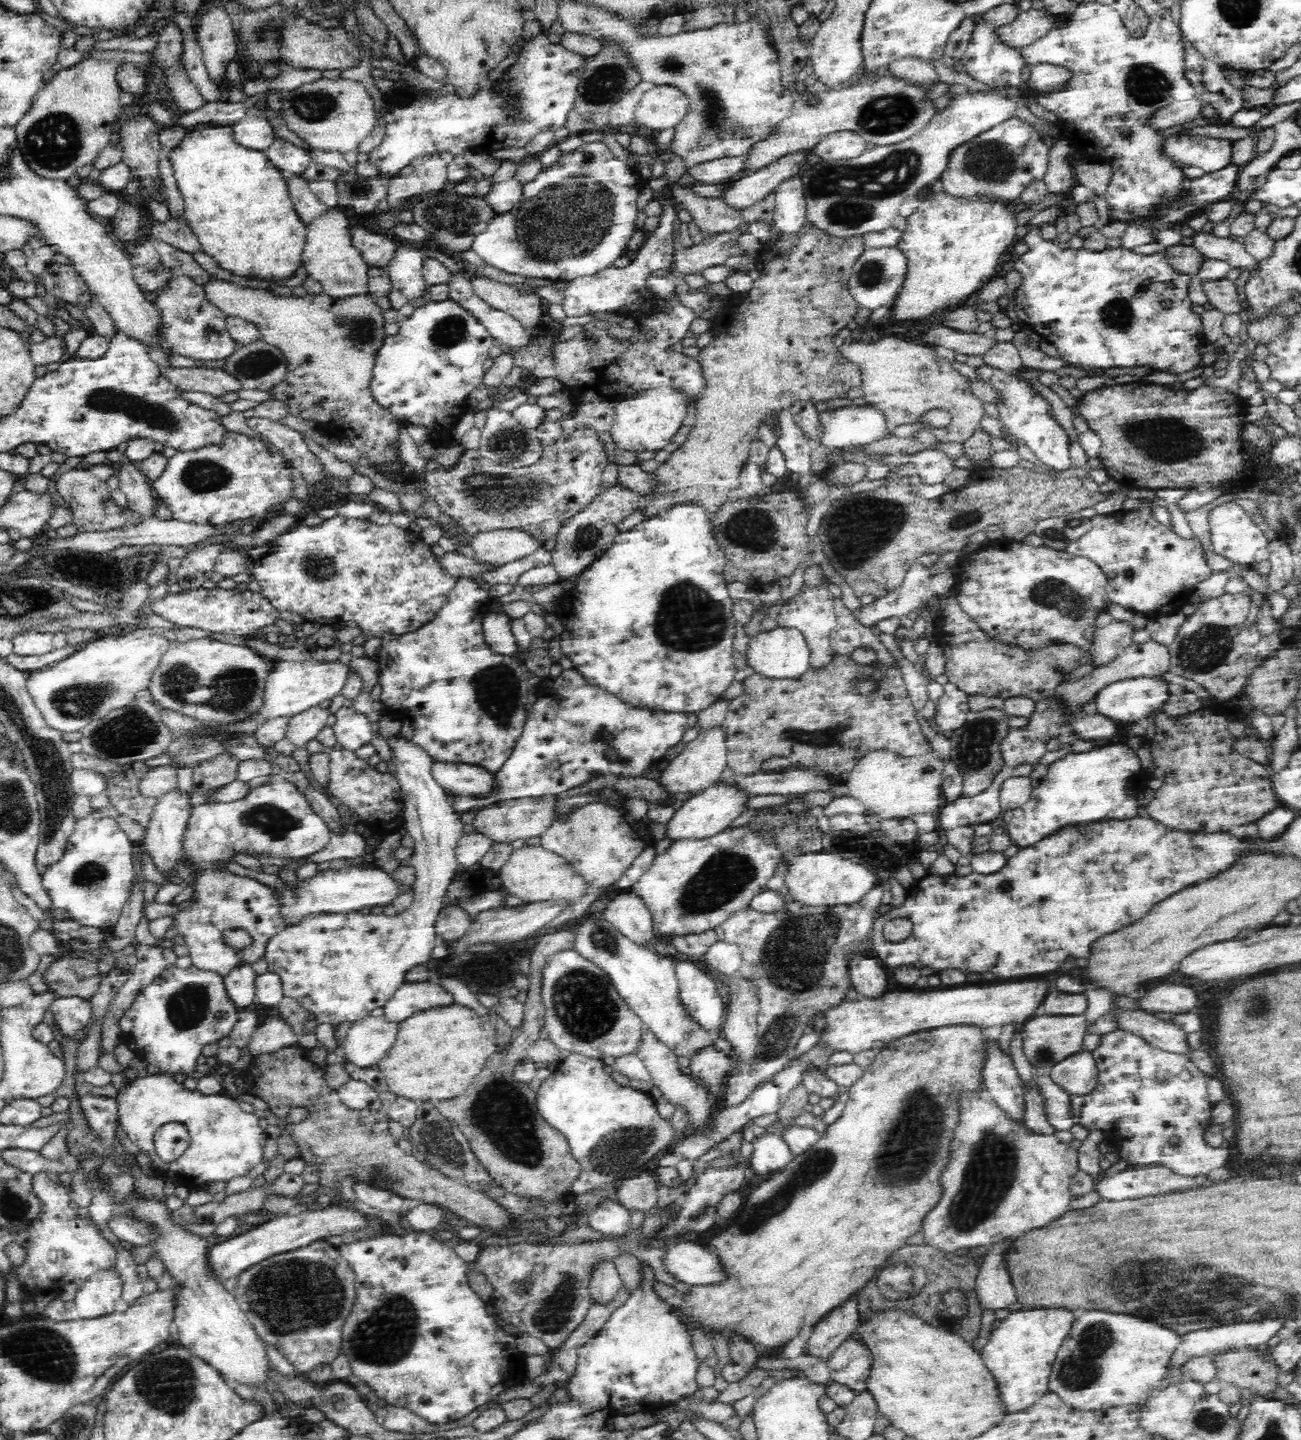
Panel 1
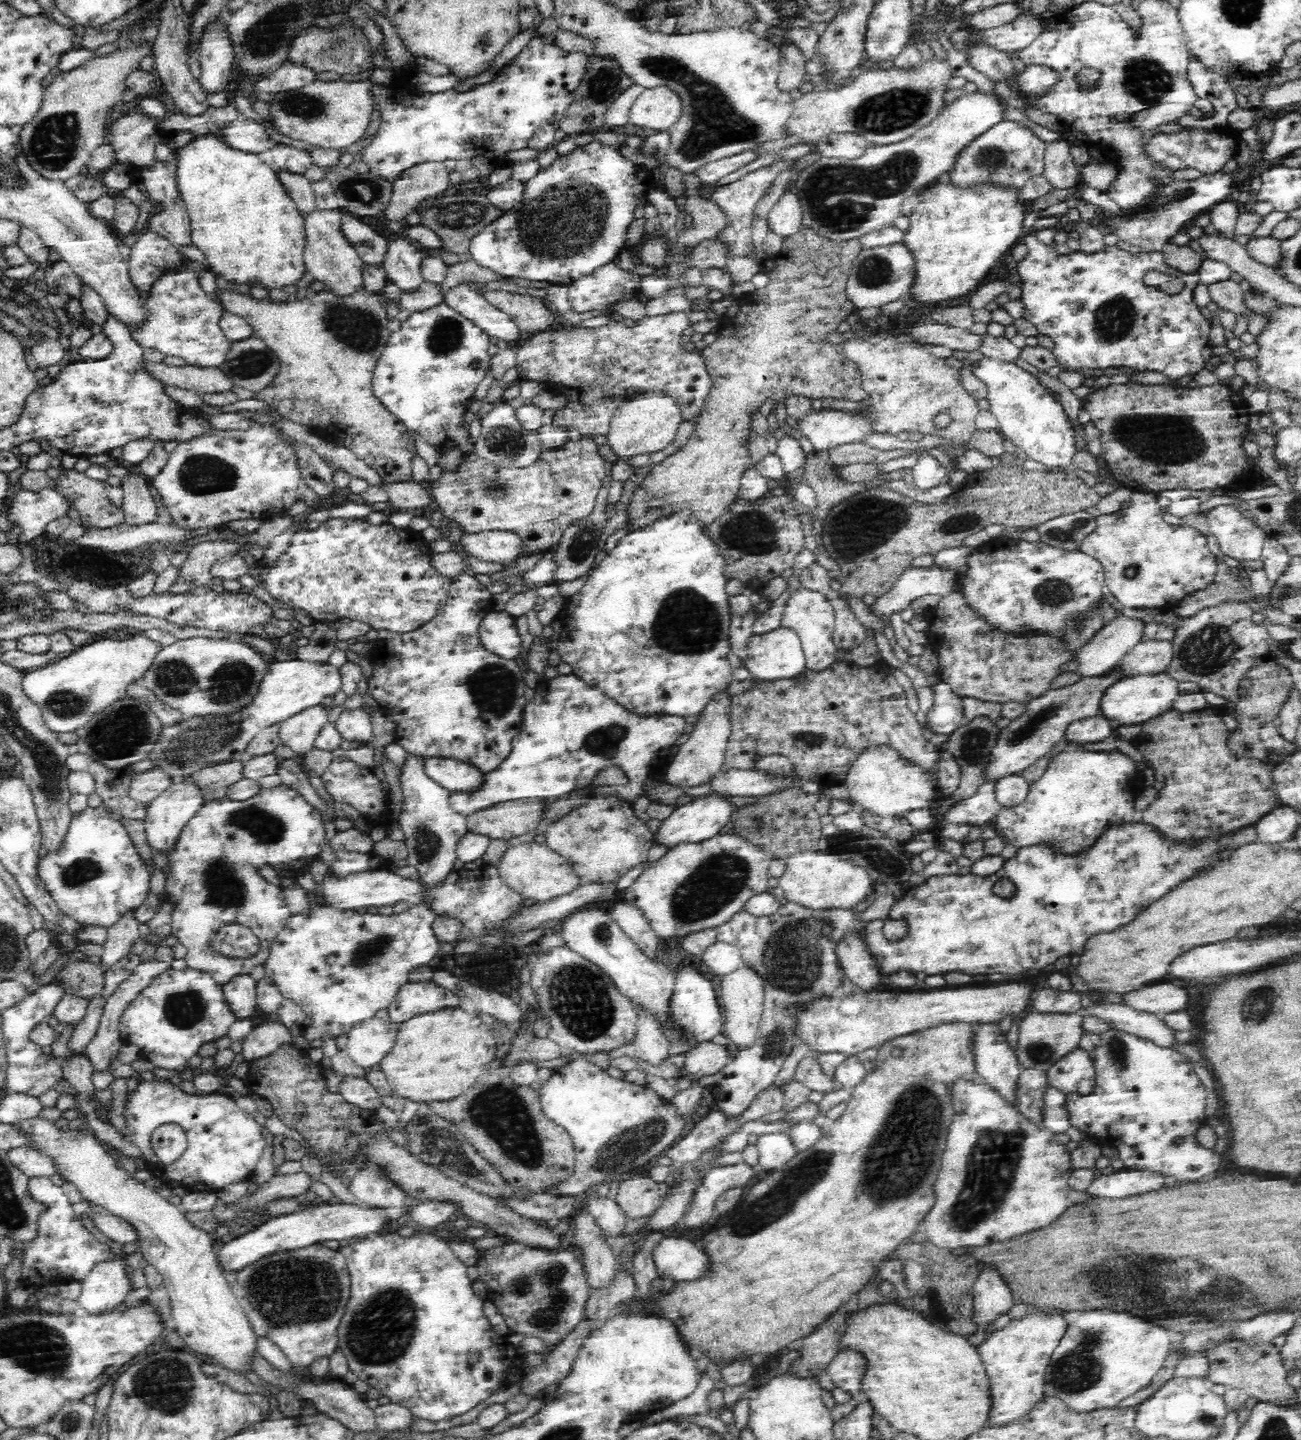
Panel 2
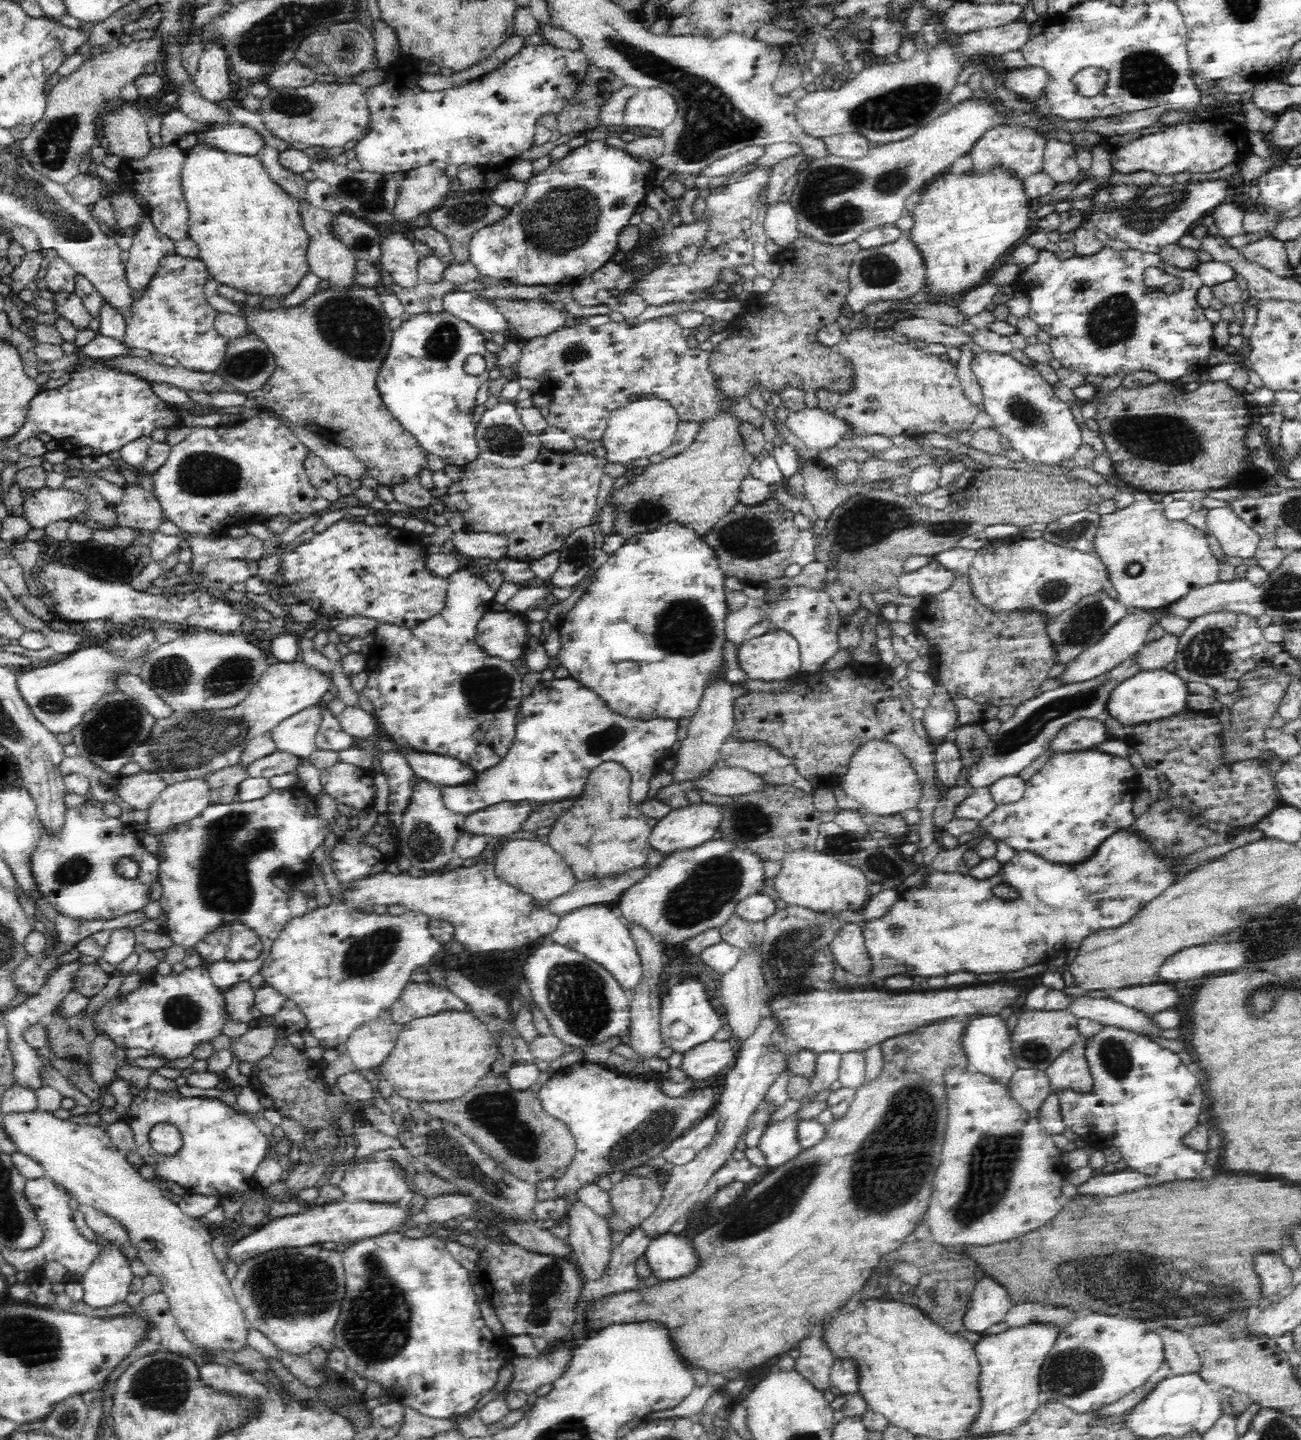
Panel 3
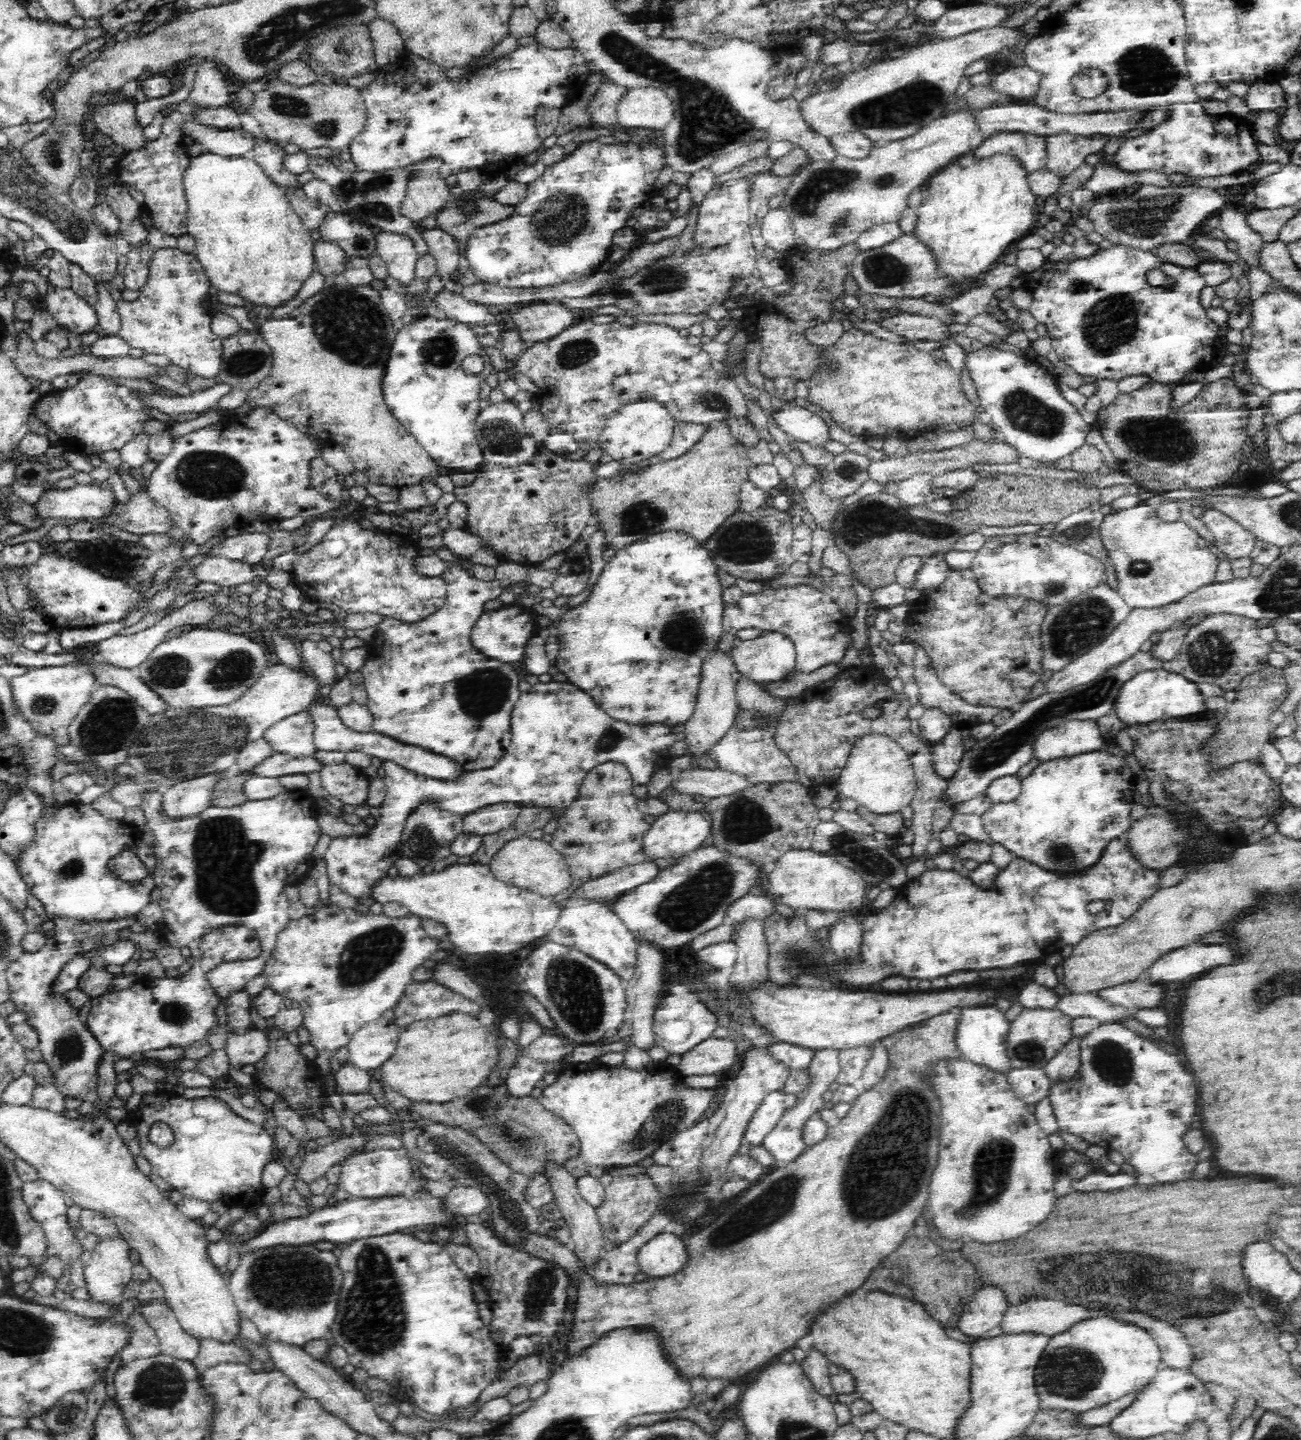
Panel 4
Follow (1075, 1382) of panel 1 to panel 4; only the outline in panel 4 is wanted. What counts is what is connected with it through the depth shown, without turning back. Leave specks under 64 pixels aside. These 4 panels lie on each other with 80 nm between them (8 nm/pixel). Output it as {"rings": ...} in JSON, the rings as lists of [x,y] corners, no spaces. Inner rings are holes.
{"rings":[[[1094,1318],[1076,1326],[1078,1328],[1070,1328],[1068,1332],[1050,1337],[1039,1356],[1034,1380],[1041,1410],[1079,1413],[1104,1406],[1141,1389],[1152,1380],[1158,1368],[1163,1366],[1157,1342],[1154,1342],[1153,1336],[1146,1330],[1110,1318]]]}

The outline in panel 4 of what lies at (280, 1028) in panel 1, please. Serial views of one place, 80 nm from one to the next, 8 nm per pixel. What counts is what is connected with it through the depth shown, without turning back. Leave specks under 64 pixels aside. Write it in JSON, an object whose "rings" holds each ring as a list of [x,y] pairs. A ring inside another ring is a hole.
{"rings":[[[258,1028],[228,1034],[224,1050],[232,1068],[256,1064],[267,1053],[267,1032]]]}

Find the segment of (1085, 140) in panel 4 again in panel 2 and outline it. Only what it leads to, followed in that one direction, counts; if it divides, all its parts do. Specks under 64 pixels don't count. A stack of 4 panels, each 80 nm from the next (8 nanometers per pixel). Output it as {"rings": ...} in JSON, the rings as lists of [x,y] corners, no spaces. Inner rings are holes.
{"rings":[[[1068,140],[1048,143],[1045,148],[1044,162],[1043,173],[1050,181],[1052,188],[1072,190],[1080,184],[1080,166],[1074,163],[1070,155],[1070,142]]]}

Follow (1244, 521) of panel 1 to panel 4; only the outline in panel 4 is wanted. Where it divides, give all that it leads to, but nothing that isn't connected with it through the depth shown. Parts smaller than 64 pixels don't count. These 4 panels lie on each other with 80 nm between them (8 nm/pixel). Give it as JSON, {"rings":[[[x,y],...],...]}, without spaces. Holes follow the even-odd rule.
{"rings":[[[1212,509],[1199,510],[1196,514],[1200,522],[1204,522],[1206,528],[1212,532],[1217,548],[1230,560],[1248,557],[1252,552],[1257,538],[1244,530],[1238,522]]]}

